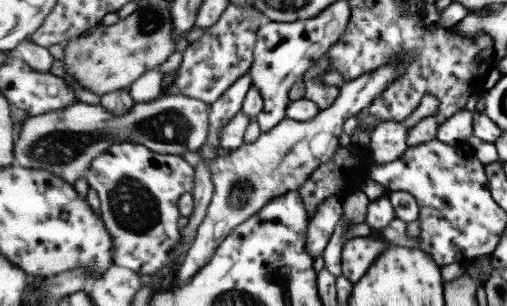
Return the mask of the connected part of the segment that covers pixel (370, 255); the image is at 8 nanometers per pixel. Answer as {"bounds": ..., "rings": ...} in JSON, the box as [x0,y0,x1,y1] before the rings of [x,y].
{"bounds":[342,236,391,284],"rings":[[[360,236],[345,242],[342,247],[342,274],[353,284],[358,283],[367,275],[377,259],[391,243],[381,237]]]}

